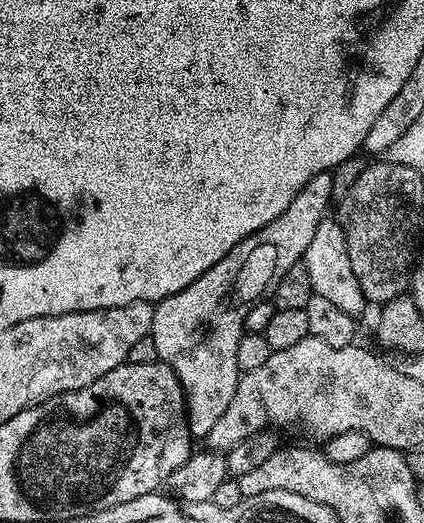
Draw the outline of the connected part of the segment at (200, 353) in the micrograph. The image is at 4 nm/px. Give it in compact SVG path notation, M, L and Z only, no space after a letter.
M330 172L321 175L313 175L301 191L297 191L297 199L273 219L261 231L249 235L225 259L217 262L205 275L201 275L189 287L169 295L163 301L155 305L153 315L153 327L150 337L153 339L153 347L157 347L159 360L179 376L179 382L183 385L183 399L187 403L187 426L192 438L206 438L209 431L217 424L217 419L225 415L225 407L233 400L233 391L237 391L237 383L240 379L240 371L237 367L237 343L243 338L245 332L243 320L248 309L258 301L264 300L274 290L276 283L289 271L289 267L300 264L309 247L313 234L317 231L323 218L328 216L331 205L331 197L335 193L335 179Z

